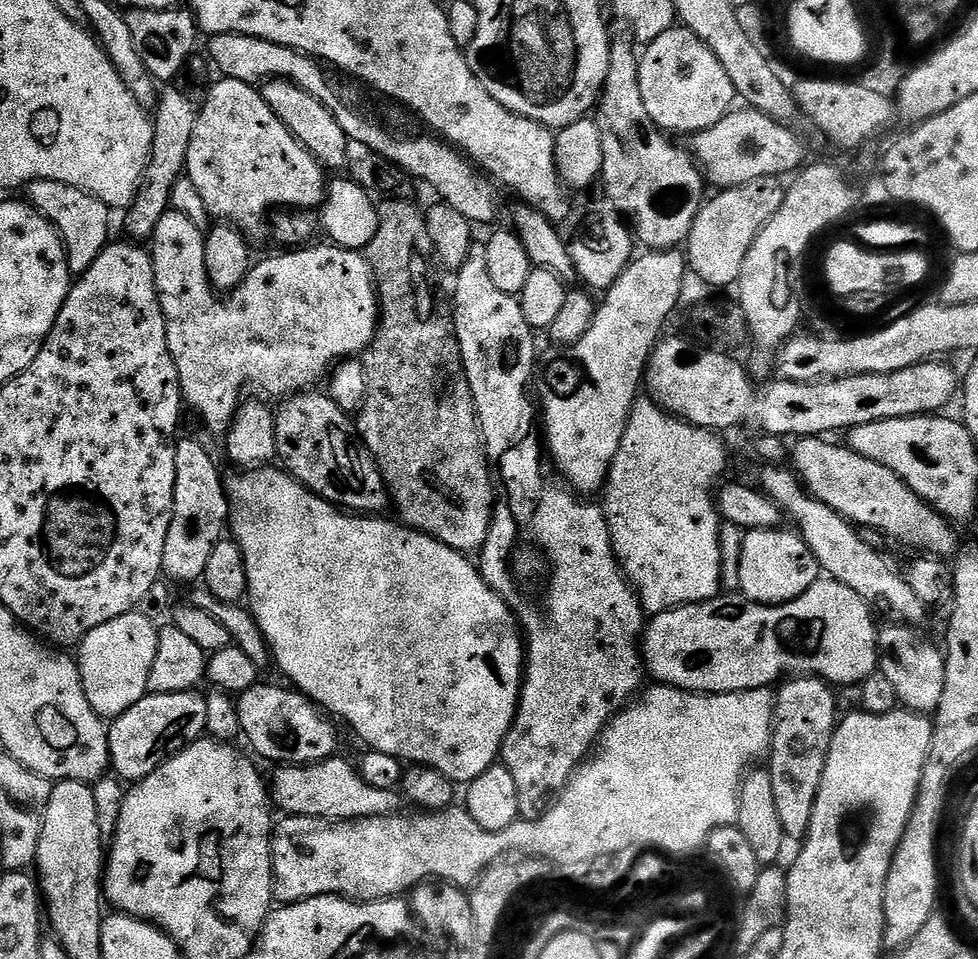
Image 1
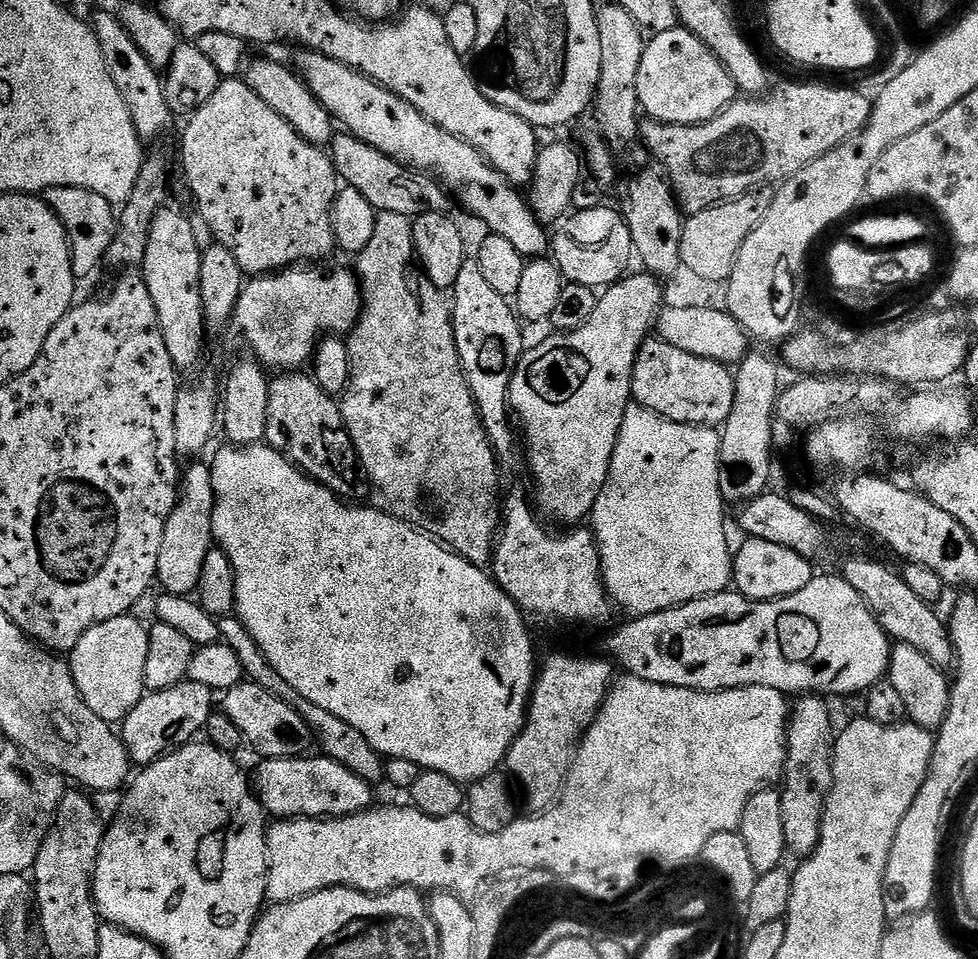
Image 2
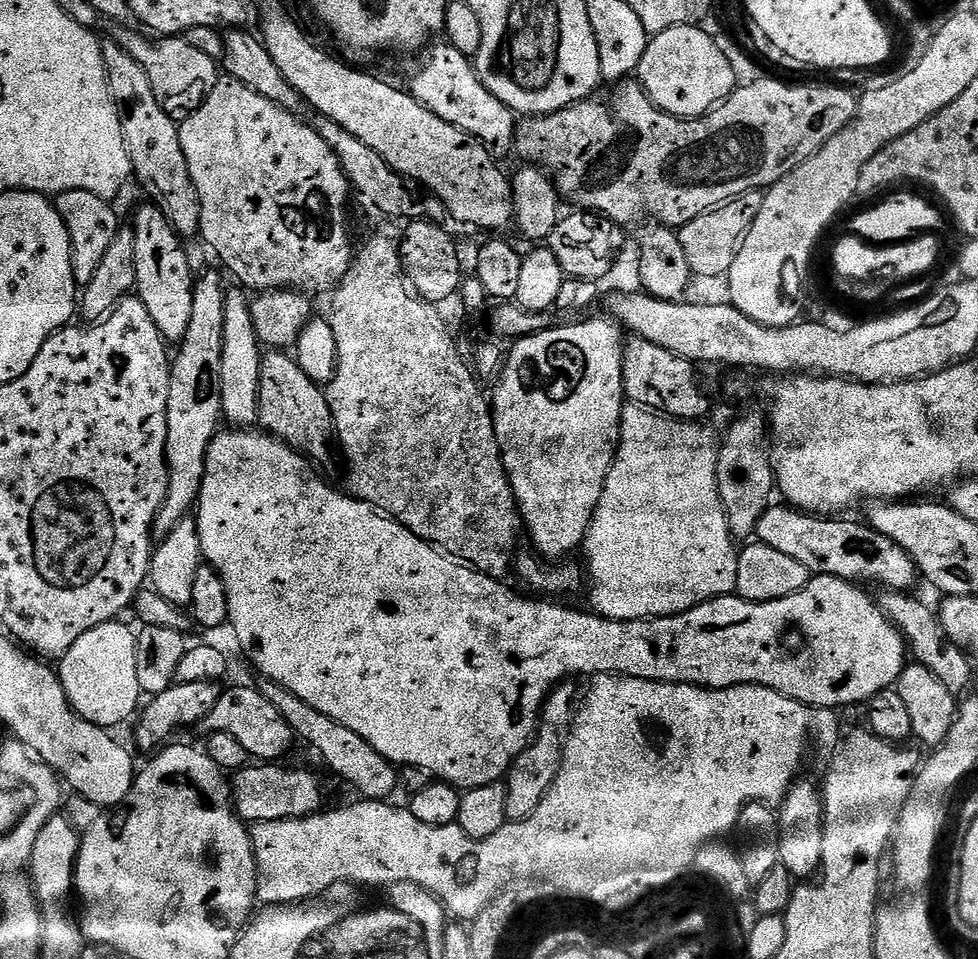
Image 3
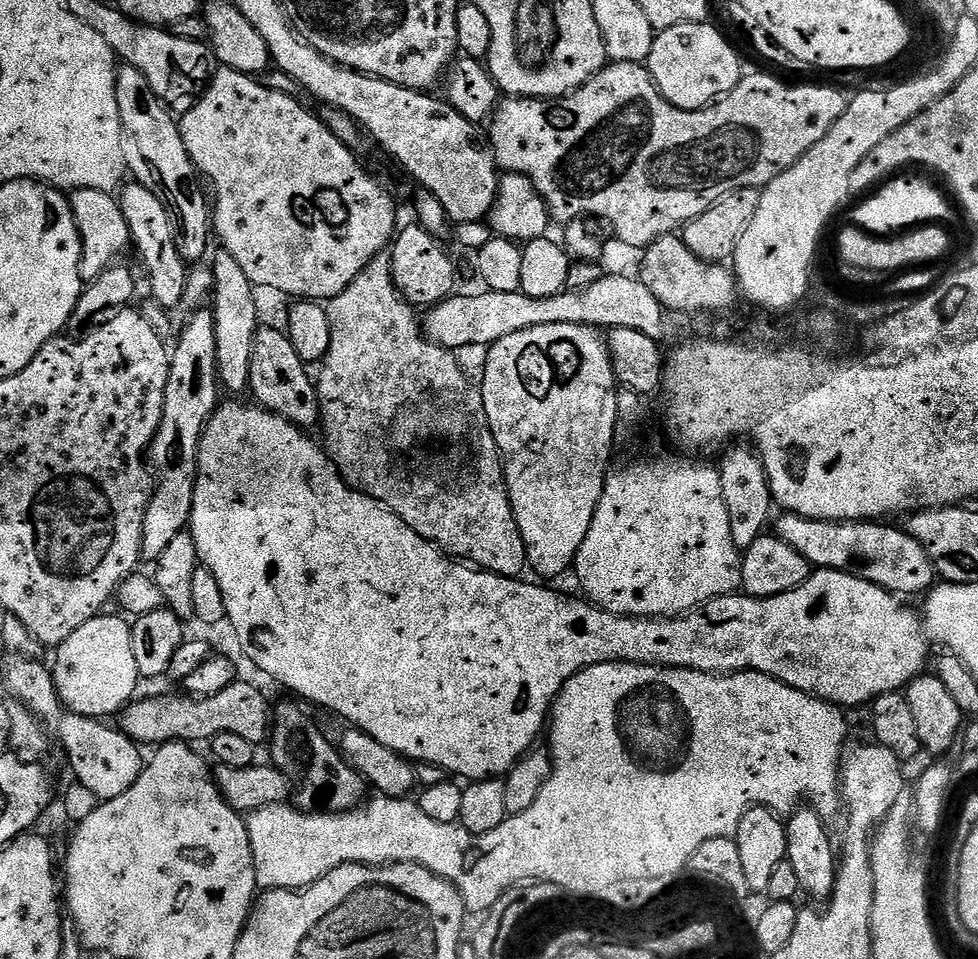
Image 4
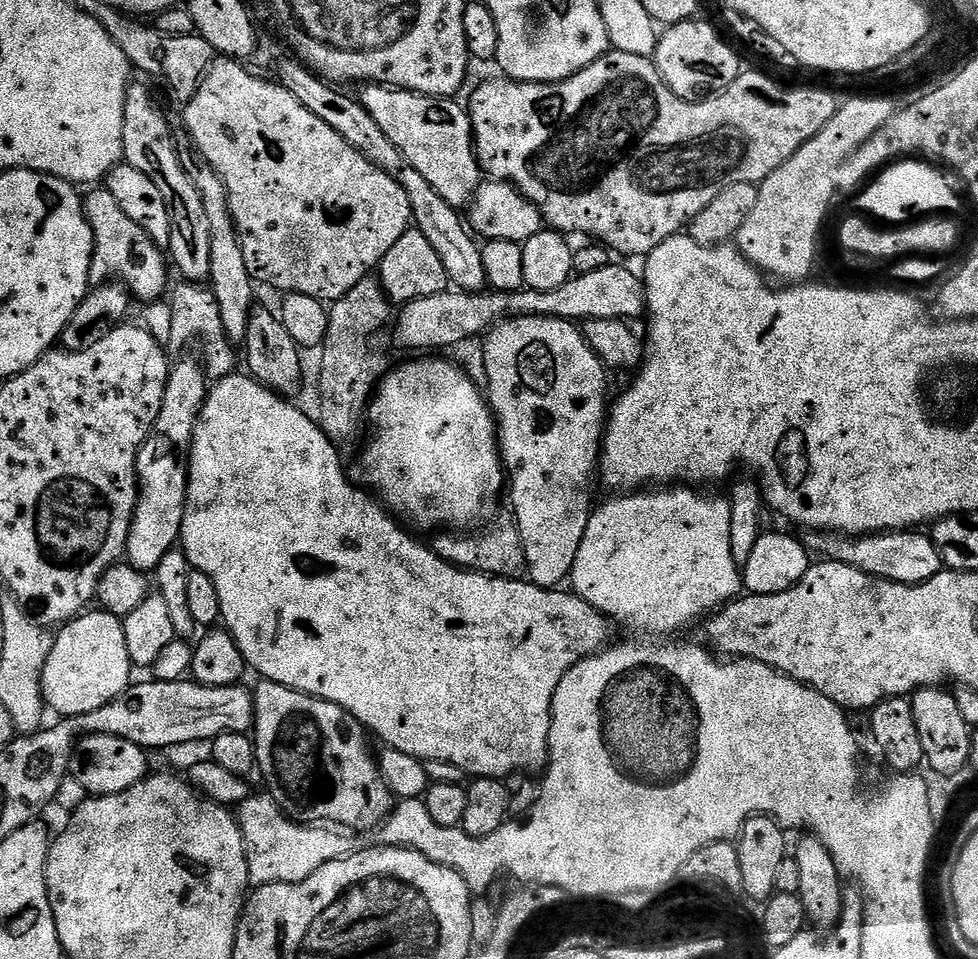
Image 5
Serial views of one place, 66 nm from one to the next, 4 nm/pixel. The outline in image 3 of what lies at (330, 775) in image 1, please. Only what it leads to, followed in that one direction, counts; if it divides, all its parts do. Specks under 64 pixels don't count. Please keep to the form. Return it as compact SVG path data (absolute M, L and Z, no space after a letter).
M249 762L235 773L234 806L245 821L292 820L319 813L325 807L324 788L314 773L282 765L280 762Z

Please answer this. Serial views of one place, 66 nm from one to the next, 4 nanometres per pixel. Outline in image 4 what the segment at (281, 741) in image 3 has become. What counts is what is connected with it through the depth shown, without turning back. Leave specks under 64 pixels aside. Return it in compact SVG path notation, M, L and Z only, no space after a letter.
M237 682L226 686L226 690L218 690L218 694L213 696L202 696L199 698L193 698L187 694L179 694L180 696L148 696L145 700L140 700L141 698L133 699L131 702L124 705L122 711L118 716L118 727L124 735L130 737L130 739L135 740L137 745L145 746L144 744L152 744L151 746L159 746L161 744L167 744L169 742L193 742L192 740L204 740L204 742L211 742L218 734L238 734L238 738L246 738L246 742L260 746L263 745L264 740L267 741L270 736L270 725L272 723L273 713L270 711L270 704L268 708L268 700L255 688L252 684L243 684L243 682Z

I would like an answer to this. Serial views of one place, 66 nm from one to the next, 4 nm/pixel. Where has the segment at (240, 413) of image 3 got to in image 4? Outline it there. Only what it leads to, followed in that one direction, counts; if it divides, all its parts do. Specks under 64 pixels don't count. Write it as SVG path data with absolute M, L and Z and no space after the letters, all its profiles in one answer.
M217 251L212 260L212 313L215 322L215 338L218 346L219 381L225 389L232 392L245 391L250 378L250 360L254 354L254 338L257 328L261 327L260 308L256 305L258 289L246 278L246 273L229 252Z

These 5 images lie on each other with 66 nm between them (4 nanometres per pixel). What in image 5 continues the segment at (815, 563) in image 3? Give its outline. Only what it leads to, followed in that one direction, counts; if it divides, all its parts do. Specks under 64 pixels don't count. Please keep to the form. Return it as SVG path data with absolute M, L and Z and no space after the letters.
M901 530L898 532L878 532L870 536L845 538L840 534L809 531L806 547L809 553L818 555L825 561L836 560L839 564L854 566L867 576L878 580L889 580L899 584L921 584L945 571L940 551L932 542L931 535L920 530Z

